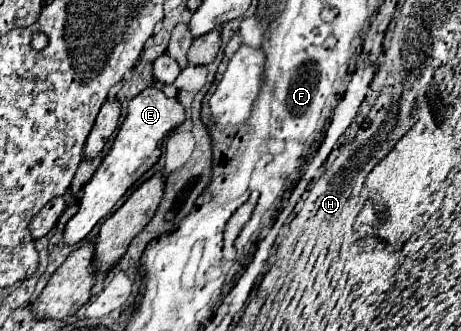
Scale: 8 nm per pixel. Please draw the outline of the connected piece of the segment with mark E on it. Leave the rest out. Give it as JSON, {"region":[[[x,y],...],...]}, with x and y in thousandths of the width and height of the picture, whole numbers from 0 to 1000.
{"region":[[[321,263],[278,311],[273,360],[260,378],[239,456],[226,468],[226,480],[221,480],[217,505],[208,511],[208,523],[200,529],[200,541],[182,559],[178,595],[169,613],[169,637],[139,686],[134,716],[148,740],[165,740],[169,728],[178,728],[200,698],[200,686],[226,650],[234,650],[243,637],[252,607],[286,565],[286,553],[295,541],[304,541],[343,486],[343,474],[351,462],[356,420],[395,366],[399,366],[395,317],[382,299],[360,293],[360,281],[347,263]]]}

